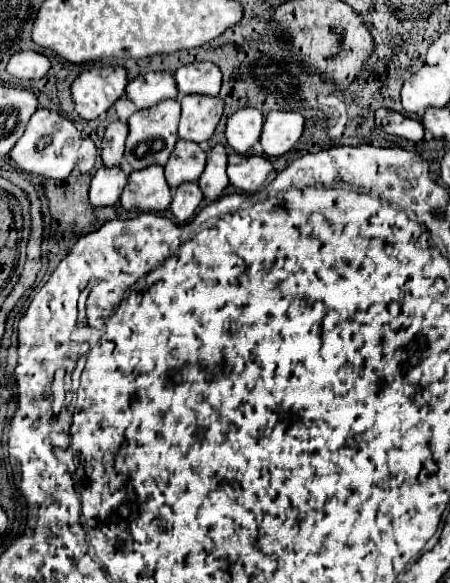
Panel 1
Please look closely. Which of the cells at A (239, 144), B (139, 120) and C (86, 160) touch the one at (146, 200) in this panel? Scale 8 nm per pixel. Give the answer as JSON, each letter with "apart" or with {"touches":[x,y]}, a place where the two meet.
{"A":"apart","B":{"touches":[150,165]},"C":"apart"}

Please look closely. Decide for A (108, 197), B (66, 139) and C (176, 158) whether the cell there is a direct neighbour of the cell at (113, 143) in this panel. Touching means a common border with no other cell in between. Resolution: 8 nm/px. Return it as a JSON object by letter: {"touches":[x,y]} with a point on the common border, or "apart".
{"A":{"touches":[112,165]},"B":"apart","C":"apart"}

